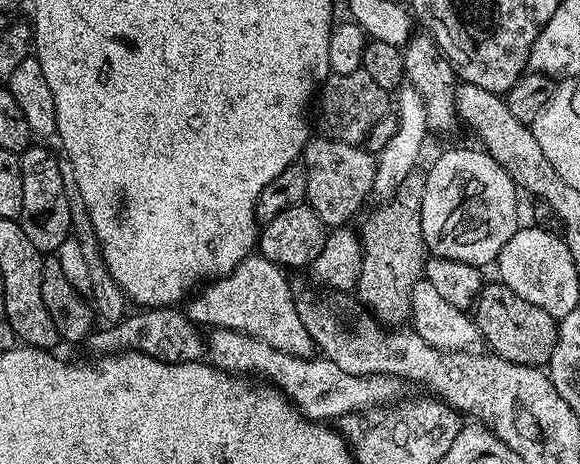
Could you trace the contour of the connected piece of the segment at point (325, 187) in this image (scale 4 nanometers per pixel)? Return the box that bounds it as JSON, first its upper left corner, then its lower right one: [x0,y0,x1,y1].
[300,134,376,226]

